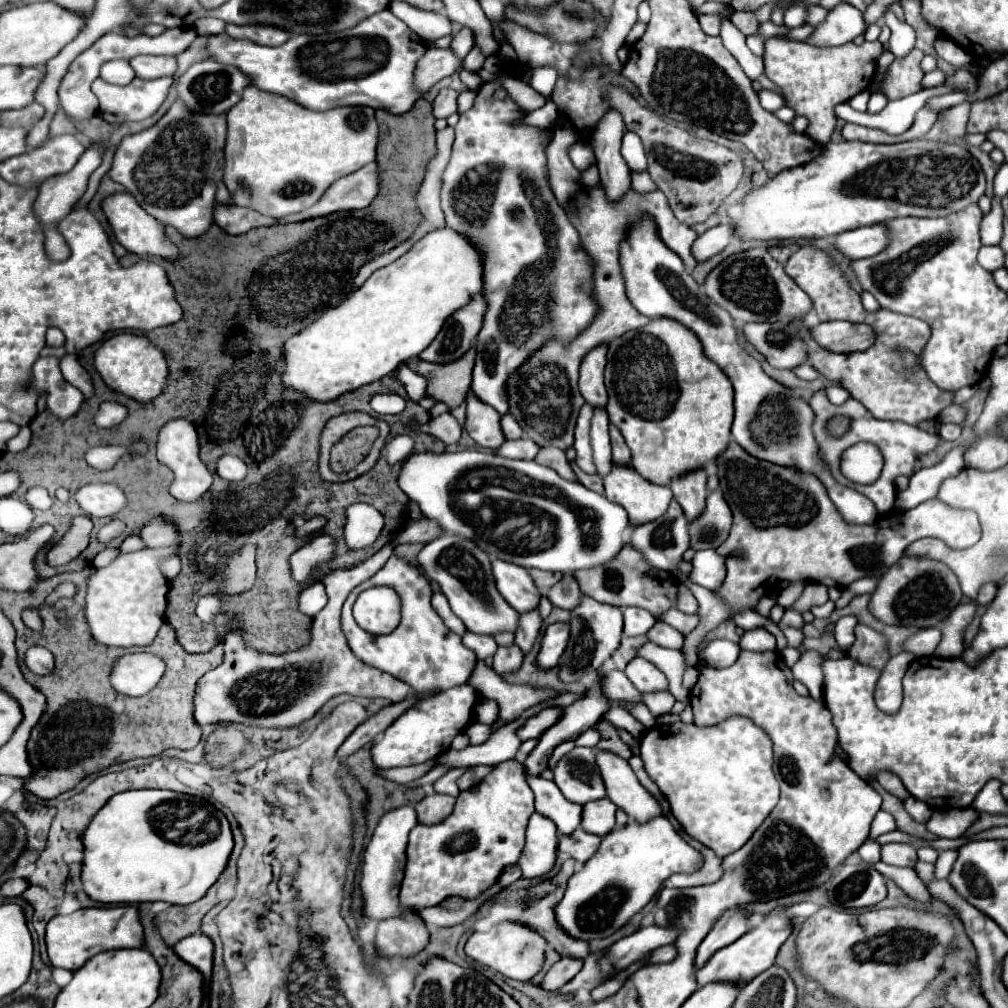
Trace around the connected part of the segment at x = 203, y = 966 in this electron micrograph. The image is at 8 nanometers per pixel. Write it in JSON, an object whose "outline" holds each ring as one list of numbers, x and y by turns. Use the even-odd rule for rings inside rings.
{"outline":[[196,932,192,936,186,936,174,946,176,954,184,958,184,962,196,966,202,970,206,984,212,978,212,964,214,964,214,942,210,936]]}

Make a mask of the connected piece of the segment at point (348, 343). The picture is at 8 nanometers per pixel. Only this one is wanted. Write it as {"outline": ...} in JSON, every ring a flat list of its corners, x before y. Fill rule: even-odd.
{"outline":[[446,228,426,234,396,262,378,268,352,296,348,296,338,306,324,310,322,316,308,328,286,340,286,366,282,372,282,386,286,390,304,394,312,402,332,402,342,394,384,378,386,374,394,372,400,362,418,356,424,348,428,348,428,344,440,332,444,318,448,318,452,310,464,306,464,302,468,302,472,294,478,294,480,286,480,256,476,254,476,250,472,250,472,244,466,238,460,238,460,234]]}

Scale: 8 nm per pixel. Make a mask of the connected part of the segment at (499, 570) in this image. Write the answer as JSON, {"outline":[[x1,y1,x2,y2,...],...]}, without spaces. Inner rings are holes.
{"outline":[[492,560,492,574,498,592,516,612,528,612,538,606,540,592,536,590,526,568,504,560]]}

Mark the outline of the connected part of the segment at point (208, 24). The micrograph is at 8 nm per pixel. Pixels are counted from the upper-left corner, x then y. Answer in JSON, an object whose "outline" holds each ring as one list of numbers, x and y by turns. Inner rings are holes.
{"outline":[[200,18,194,28,198,30,198,34,202,36,212,36,212,34,222,34,226,30,226,22,218,20,218,18]]}

